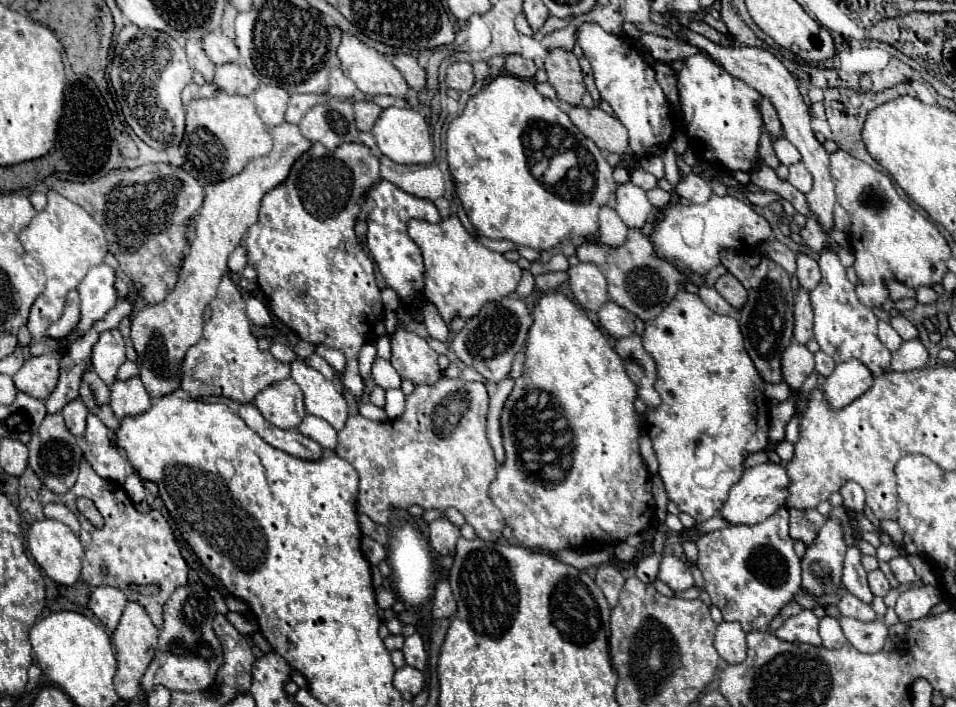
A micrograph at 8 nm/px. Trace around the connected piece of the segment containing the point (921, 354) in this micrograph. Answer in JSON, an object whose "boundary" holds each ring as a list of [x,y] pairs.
{"boundary":[[[909,340],[903,342],[897,352],[893,352],[891,360],[891,370],[895,372],[911,372],[911,370],[921,370],[929,362],[929,354],[925,346],[919,340]]]}

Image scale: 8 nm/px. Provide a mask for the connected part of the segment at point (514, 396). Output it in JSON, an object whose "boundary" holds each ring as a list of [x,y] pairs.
{"boundary":[[[547,292],[541,296],[539,304],[535,306],[533,312],[533,326],[527,338],[527,350],[525,350],[525,370],[523,376],[517,378],[515,390],[509,394],[503,414],[501,414],[501,436],[503,436],[503,446],[505,446],[505,462],[497,466],[497,478],[489,486],[489,498],[493,504],[503,512],[505,524],[513,530],[513,536],[517,542],[525,548],[531,550],[541,550],[541,552],[557,552],[565,548],[579,548],[587,540],[601,540],[607,544],[617,544],[629,536],[639,534],[645,530],[653,518],[655,512],[655,502],[651,496],[651,480],[649,472],[645,470],[641,456],[639,456],[639,418],[635,412],[635,398],[637,398],[637,384],[629,380],[625,374],[623,362],[617,356],[617,352],[609,346],[607,338],[601,334],[601,330],[587,318],[587,314],[577,308],[565,294],[559,292]]]}

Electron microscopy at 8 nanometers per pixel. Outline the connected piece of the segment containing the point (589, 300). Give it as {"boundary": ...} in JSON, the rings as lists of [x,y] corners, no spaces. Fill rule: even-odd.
{"boundary":[[[577,264],[567,270],[569,274],[569,288],[575,300],[585,308],[597,312],[607,300],[607,280],[595,264]]]}

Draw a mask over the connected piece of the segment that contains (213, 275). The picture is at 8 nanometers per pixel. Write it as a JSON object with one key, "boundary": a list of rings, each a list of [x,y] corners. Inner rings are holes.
{"boundary":[[[283,122],[271,128],[273,150],[257,160],[251,160],[241,174],[217,184],[205,184],[205,202],[197,214],[197,232],[185,250],[179,268],[179,280],[169,296],[153,306],[143,306],[131,320],[131,342],[137,350],[139,378],[151,398],[161,398],[175,392],[181,384],[181,364],[185,352],[203,336],[203,310],[213,300],[221,276],[227,272],[229,254],[241,244],[249,226],[257,222],[261,198],[283,184],[295,160],[311,148],[311,142],[301,136],[295,124]]]}

